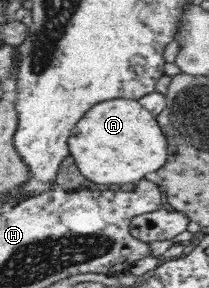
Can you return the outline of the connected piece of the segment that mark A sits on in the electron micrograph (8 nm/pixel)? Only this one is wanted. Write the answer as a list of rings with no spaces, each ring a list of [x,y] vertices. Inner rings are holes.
[[[132,99],[102,101],[88,110],[86,117],[72,128],[67,146],[86,182],[96,185],[131,185],[158,171],[168,159],[167,139],[157,119]]]

